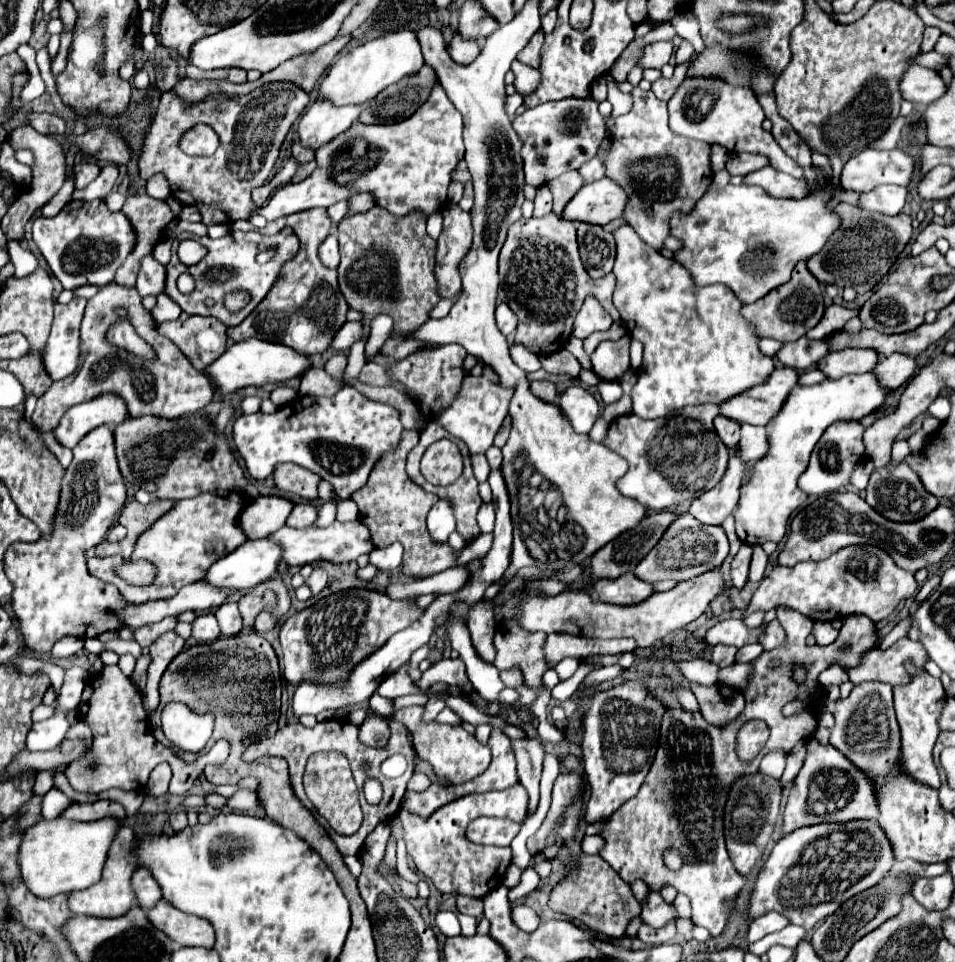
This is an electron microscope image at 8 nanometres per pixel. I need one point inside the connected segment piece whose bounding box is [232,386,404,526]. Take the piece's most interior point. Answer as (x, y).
(341, 438)

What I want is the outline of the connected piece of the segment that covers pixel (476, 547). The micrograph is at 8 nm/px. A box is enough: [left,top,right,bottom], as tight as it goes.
[458,534,492,566]

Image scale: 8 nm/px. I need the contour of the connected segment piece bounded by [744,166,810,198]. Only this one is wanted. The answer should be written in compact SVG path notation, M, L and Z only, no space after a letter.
M764 166L756 172L750 172L744 178L746 184L762 186L770 196L786 196L786 198L804 198L810 194L810 186L806 186L806 180L786 176L784 172L778 172L776 168Z

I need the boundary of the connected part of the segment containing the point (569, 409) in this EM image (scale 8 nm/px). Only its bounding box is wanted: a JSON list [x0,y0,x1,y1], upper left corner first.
[558,384,600,434]

